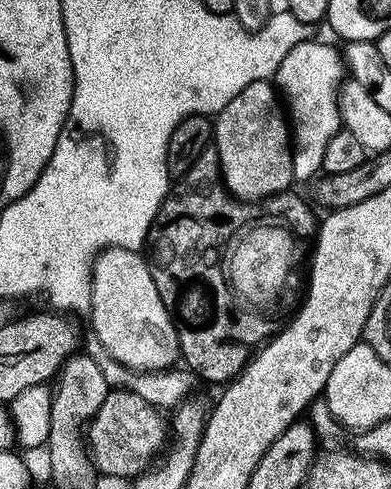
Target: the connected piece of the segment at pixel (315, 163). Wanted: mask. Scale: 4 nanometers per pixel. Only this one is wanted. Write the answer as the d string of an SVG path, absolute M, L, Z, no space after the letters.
M310 39L291 47L287 59L279 63L275 74L275 85L289 100L287 117L293 120L293 181L312 182L322 172L323 155L327 152L327 143L342 129L341 109L337 106L339 86L346 76L347 69L343 57L329 45Z

